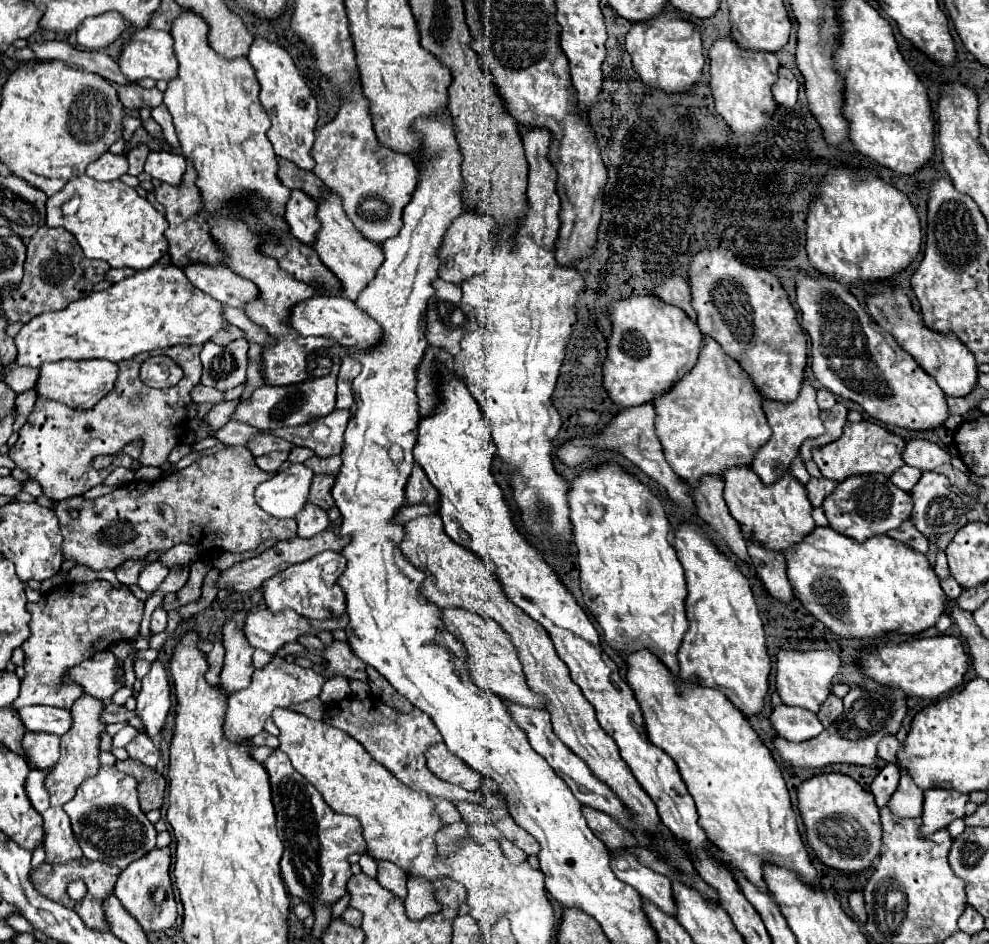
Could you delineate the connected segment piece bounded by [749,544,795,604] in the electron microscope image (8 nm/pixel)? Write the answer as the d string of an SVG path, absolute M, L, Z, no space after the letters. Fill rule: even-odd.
M749 544L749 554L753 560L753 566L757 570L757 576L769 590L773 598L777 598L783 604L789 604L793 600L793 586L787 580L785 574L785 556L781 552L769 552L761 546Z

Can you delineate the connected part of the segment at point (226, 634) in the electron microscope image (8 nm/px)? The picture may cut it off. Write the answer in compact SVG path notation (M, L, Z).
M237 612L223 628L223 644L225 644L225 664L221 670L221 686L225 692L233 694L243 690L251 682L253 674L253 648L247 646L247 638L239 634L239 626L247 612Z

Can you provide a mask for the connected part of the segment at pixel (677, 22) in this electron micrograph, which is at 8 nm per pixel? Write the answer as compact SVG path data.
M661 14L647 22L637 22L631 26L627 40L627 52L633 60L633 68L639 78L653 88L659 88L667 94L681 94L683 90L689 92L693 82L697 84L703 74L703 48L699 30L681 18L673 18L671 14Z

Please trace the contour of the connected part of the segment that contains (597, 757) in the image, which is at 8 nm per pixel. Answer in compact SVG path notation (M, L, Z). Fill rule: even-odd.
M431 514L431 516L423 516L423 518L415 518L415 520L407 522L405 536L401 542L401 552L415 568L425 571L425 580L421 584L421 592L425 598L429 598L437 606L467 608L469 612L475 612L481 618L489 618L489 620L497 622L509 634L509 640L517 650L517 658L523 664L523 674L527 680L527 686L533 692L543 694L543 698L547 702L547 712L551 714L553 732L559 736L559 740L563 740L579 758L583 758L583 762L587 762L587 766L593 770L593 774L599 780L603 780L619 796L619 800L625 802L625 806L629 810L633 810L633 814L635 814L635 818L639 818L639 822L647 822L647 826L651 826L651 830L659 830L659 826L663 826L663 824L659 820L655 804L651 802L647 792L639 786L639 782L631 774L625 760L619 756L619 748L617 748L615 740L599 726L593 706L585 700L585 696L581 694L577 684L571 680L569 670L557 656L551 638L545 634L545 630L533 618L523 614L523 610L519 610L503 594L501 584L487 570L487 566L483 566L483 562L479 562L479 558L475 558L463 546L455 544L445 534L439 514Z

